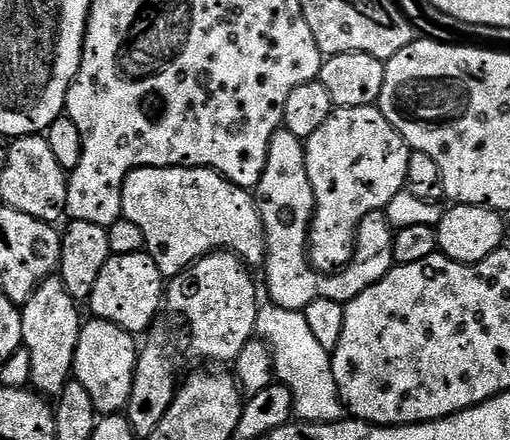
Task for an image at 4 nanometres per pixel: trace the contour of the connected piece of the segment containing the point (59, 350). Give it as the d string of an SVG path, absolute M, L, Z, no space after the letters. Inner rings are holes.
M57 275L45 278L30 299L21 306L22 348L27 349L29 359L33 359L31 385L34 392L40 395L58 398L67 382L72 380L81 328L79 309L80 306L69 295L69 291L65 291L65 283Z

